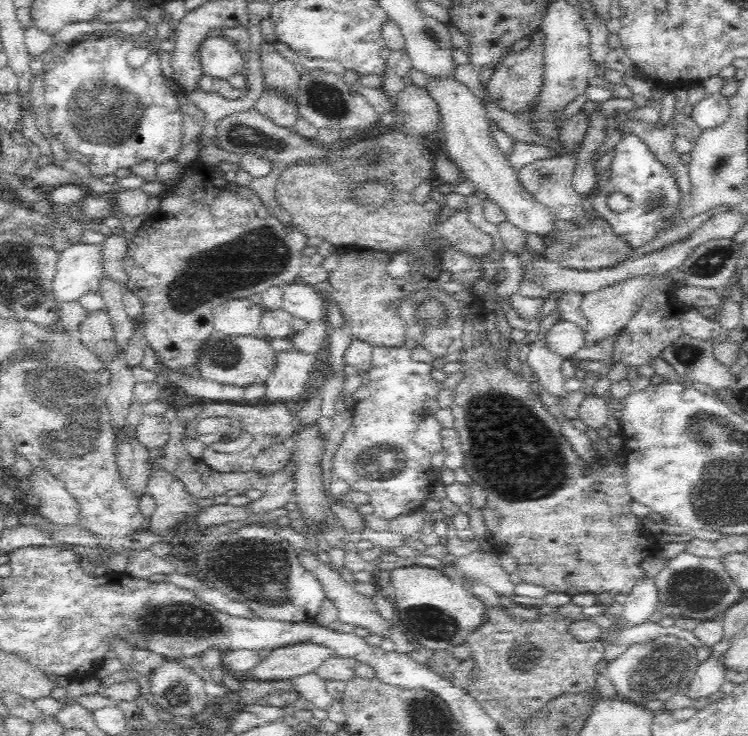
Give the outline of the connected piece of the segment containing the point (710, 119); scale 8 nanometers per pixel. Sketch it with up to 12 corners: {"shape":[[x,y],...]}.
{"shape":[[704,95],[691,117],[703,130],[718,126],[728,114],[727,98]]}

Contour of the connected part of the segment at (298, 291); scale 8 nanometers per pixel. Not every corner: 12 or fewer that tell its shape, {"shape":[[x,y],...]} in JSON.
{"shape":[[297,281],[281,306],[306,322],[325,318],[325,296]]}

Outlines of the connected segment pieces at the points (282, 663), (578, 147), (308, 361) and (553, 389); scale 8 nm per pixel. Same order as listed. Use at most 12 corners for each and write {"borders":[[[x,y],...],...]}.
{"borders":[[[310,640],[286,644],[250,670],[260,680],[314,672],[334,649]],[[583,141],[559,156],[523,166],[518,180],[558,213],[581,217],[572,188]],[[278,354],[265,398],[286,405],[308,392],[317,354]],[[538,340],[527,363],[539,384],[556,400],[571,392],[560,373],[564,358]]]}

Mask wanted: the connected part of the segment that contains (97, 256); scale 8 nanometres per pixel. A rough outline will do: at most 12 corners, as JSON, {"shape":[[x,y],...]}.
{"shape":[[72,242],[59,252],[58,305],[79,301],[106,276],[102,243]]}

